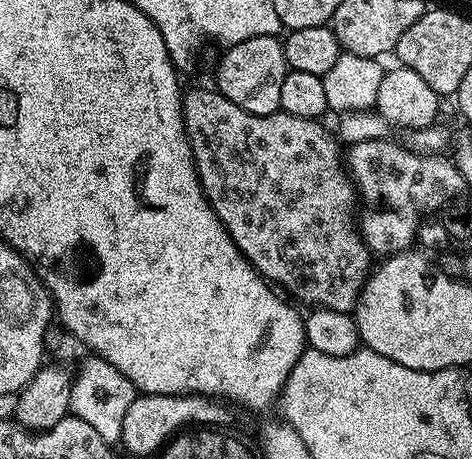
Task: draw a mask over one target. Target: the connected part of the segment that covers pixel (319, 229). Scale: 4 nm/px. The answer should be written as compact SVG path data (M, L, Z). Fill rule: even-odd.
M212 88L209 89L193 89L190 93L188 90L181 103L181 114L185 120L185 137L189 140L189 146L193 152L197 178L201 184L201 189L205 192L205 198L209 200L209 205L217 212L217 218L221 220L223 227L236 243L237 249L251 262L253 268L278 290L288 294L294 302L302 301L305 307L353 313L356 310L357 301L361 297L365 282L369 280L371 254L355 224L355 210L359 205L357 187L353 184L353 179L345 168L343 149L338 138L330 130L329 134L321 126L320 120L299 119L299 115L287 115L280 111L271 115L251 115L251 111L243 111L243 107L235 107L235 103L231 103L231 99L227 99Z

